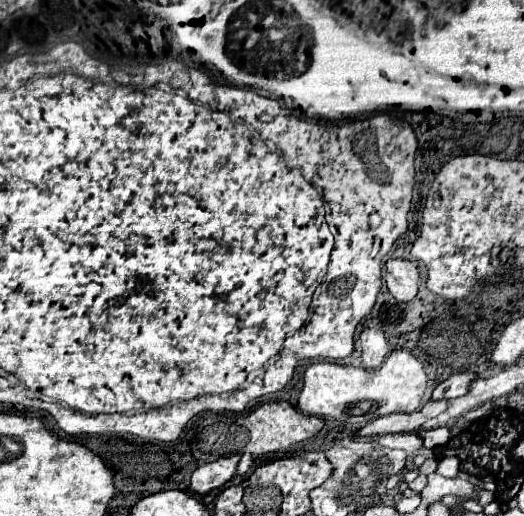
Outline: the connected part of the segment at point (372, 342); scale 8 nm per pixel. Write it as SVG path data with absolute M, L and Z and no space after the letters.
M365 328L362 330L360 344L362 344L362 364L368 370L378 368L390 352L388 342L386 342L384 332L381 329Z

